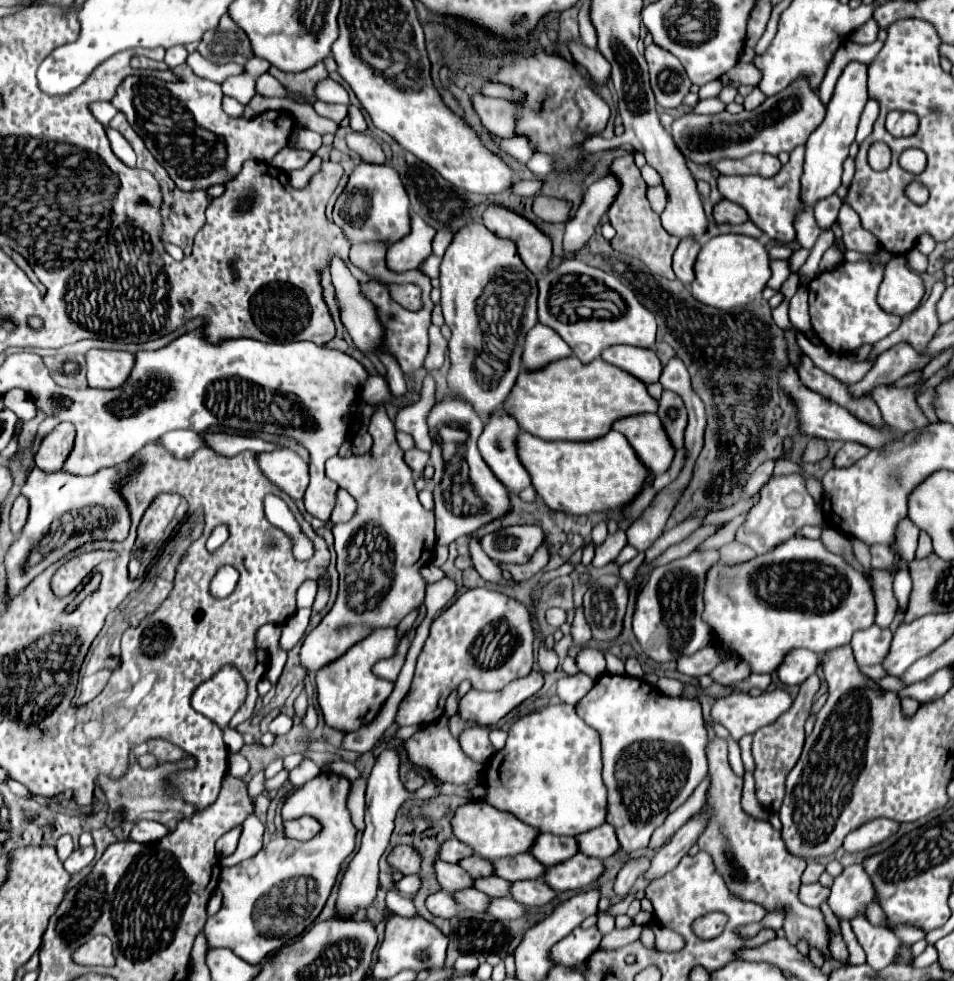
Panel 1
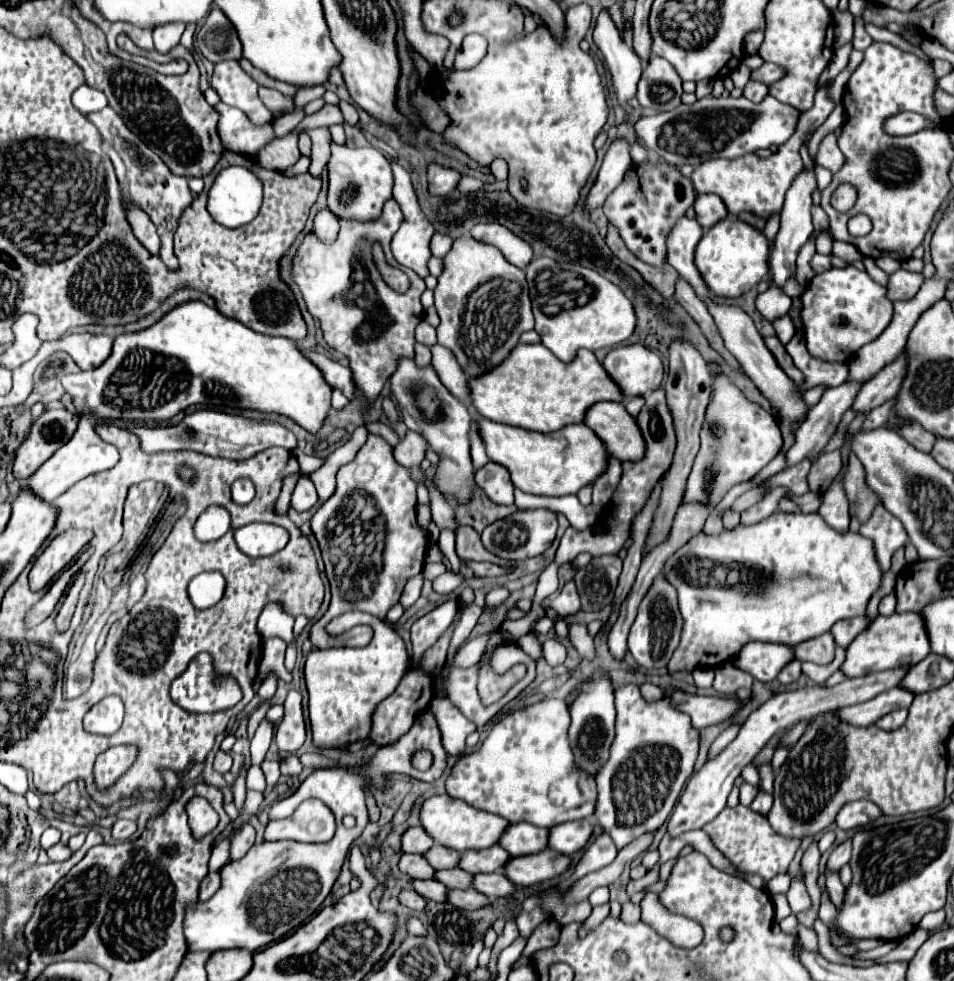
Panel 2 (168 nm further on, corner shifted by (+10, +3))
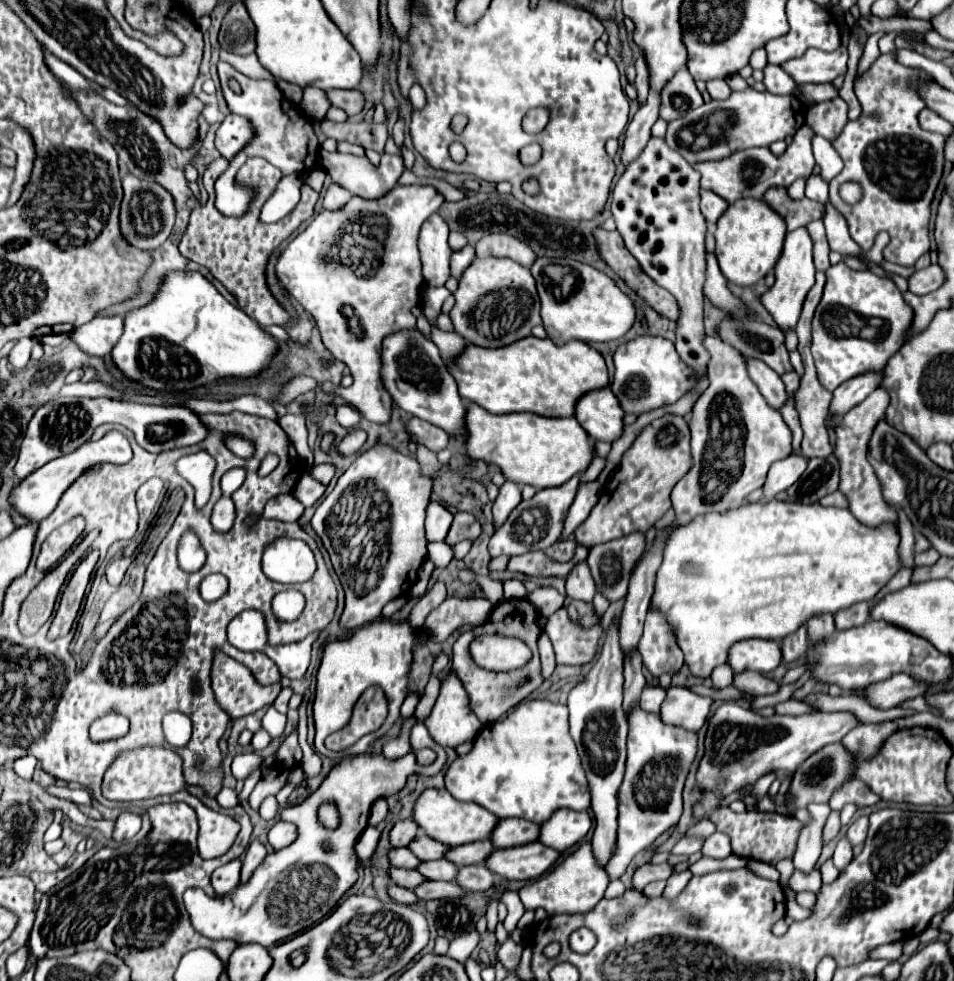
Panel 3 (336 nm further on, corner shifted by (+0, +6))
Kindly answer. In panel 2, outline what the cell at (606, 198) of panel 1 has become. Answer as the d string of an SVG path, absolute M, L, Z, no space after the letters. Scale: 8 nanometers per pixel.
M624 139L614 141L606 151L598 177L584 201L586 213L592 213L594 209L604 205L606 197L618 187L618 183L622 183L630 165L632 165L632 161L630 161L630 153L628 153L628 143Z

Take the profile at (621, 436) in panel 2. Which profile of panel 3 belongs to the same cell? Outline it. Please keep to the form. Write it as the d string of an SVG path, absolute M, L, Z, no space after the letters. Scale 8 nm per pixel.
M610 388L586 392L586 396L580 396L580 400L576 400L574 418L584 430L588 430L592 440L614 442L624 430L624 410Z

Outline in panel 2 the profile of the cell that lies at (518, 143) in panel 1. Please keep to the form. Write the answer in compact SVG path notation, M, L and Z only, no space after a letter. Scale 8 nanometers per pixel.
M496 157L496 159L490 163L490 171L496 175L498 181L502 181L502 179L508 177L508 163L506 163L502 157Z

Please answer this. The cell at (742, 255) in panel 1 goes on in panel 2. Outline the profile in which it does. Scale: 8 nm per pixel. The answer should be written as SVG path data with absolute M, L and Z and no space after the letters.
M722 219L714 227L710 227L694 253L694 263L708 285L710 293L716 297L740 297L756 287L768 273L768 241L754 227L738 221L738 219Z

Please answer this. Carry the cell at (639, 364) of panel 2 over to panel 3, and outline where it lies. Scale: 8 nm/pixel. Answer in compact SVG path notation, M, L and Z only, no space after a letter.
M640 336L640 338L634 338L630 342L624 342L618 346L618 350L614 352L614 366L616 366L616 372L614 372L614 382L612 382L612 392L614 396L618 398L620 402L620 408L626 412L626 414L644 414L644 412L650 412L650 410L656 410L660 406L666 406L666 404L674 404L678 398L682 398L690 388L692 388L692 368L688 368L676 348L674 348L674 342L672 340L666 340L666 338L658 338L658 336Z

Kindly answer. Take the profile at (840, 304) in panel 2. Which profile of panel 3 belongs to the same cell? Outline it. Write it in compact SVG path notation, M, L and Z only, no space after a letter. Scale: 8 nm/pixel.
M844 262L826 270L822 300L812 318L812 356L820 384L834 392L842 382L868 372L880 372L906 340L914 310L888 278L872 272L854 272Z

